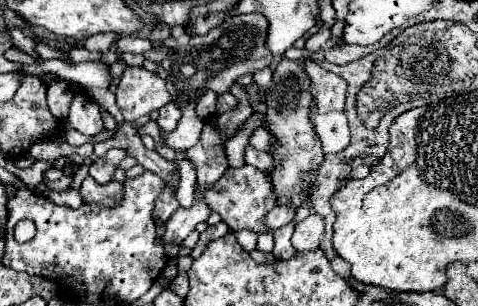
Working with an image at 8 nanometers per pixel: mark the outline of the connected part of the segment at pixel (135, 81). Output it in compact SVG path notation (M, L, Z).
M126 67L116 87L116 105L126 121L148 115L172 101L164 79L144 67Z

